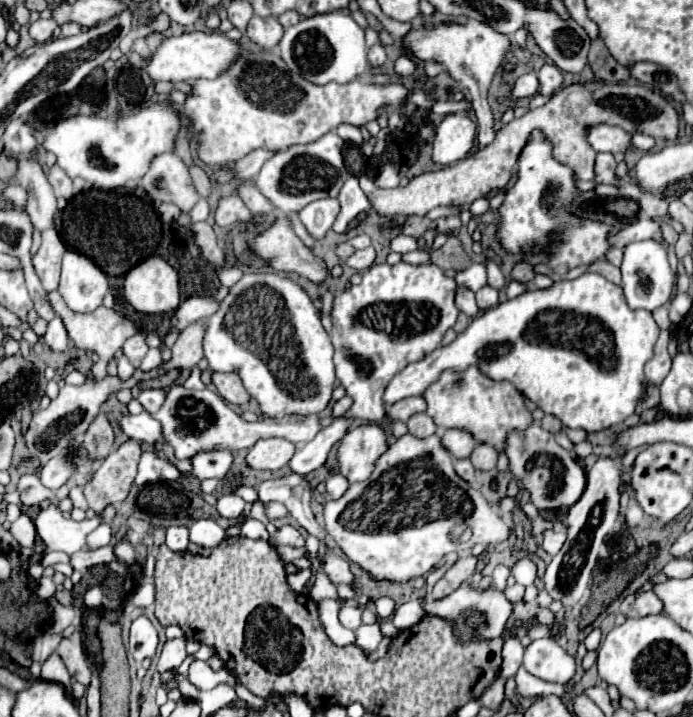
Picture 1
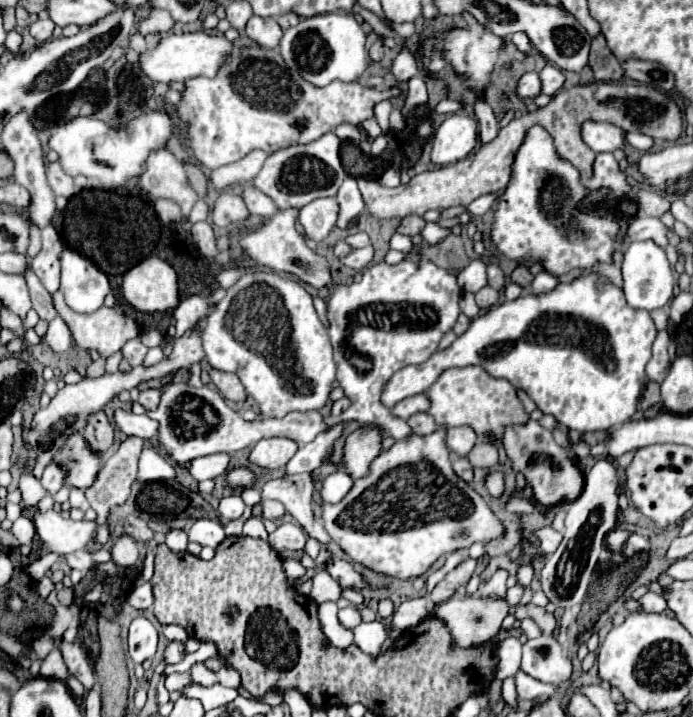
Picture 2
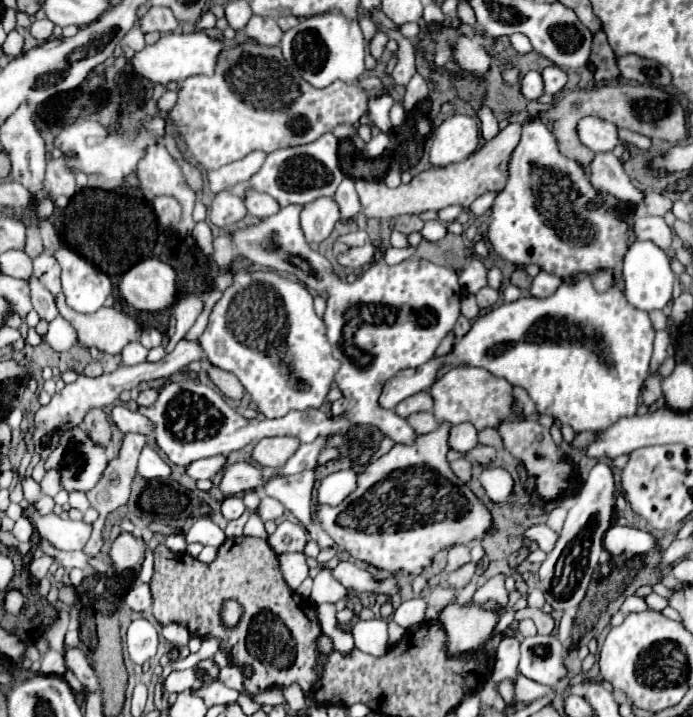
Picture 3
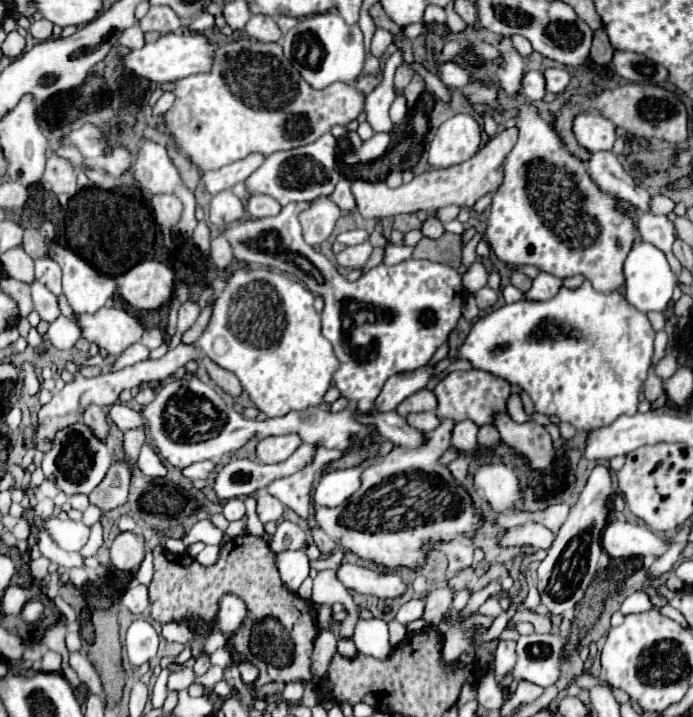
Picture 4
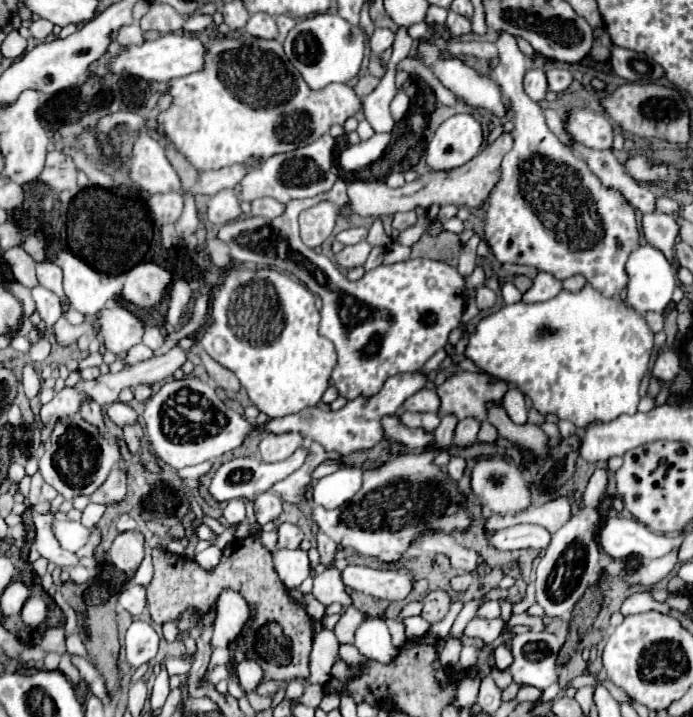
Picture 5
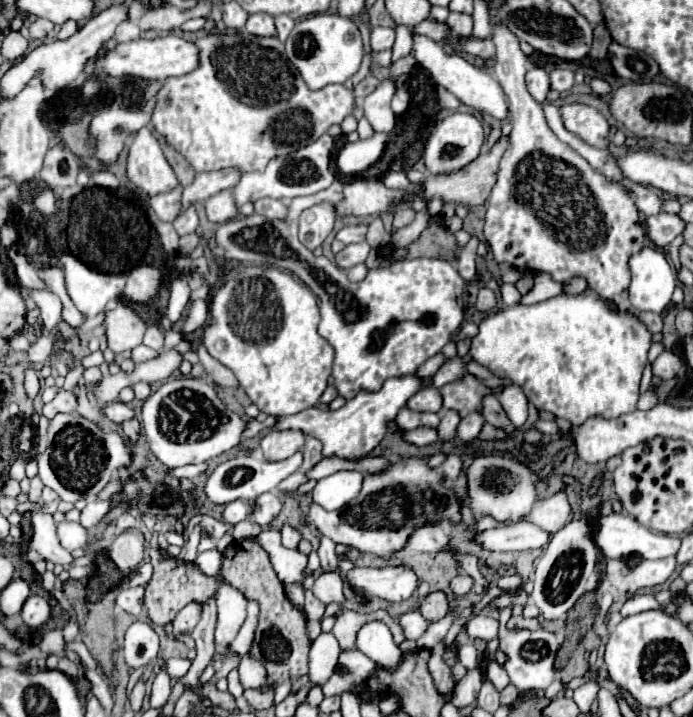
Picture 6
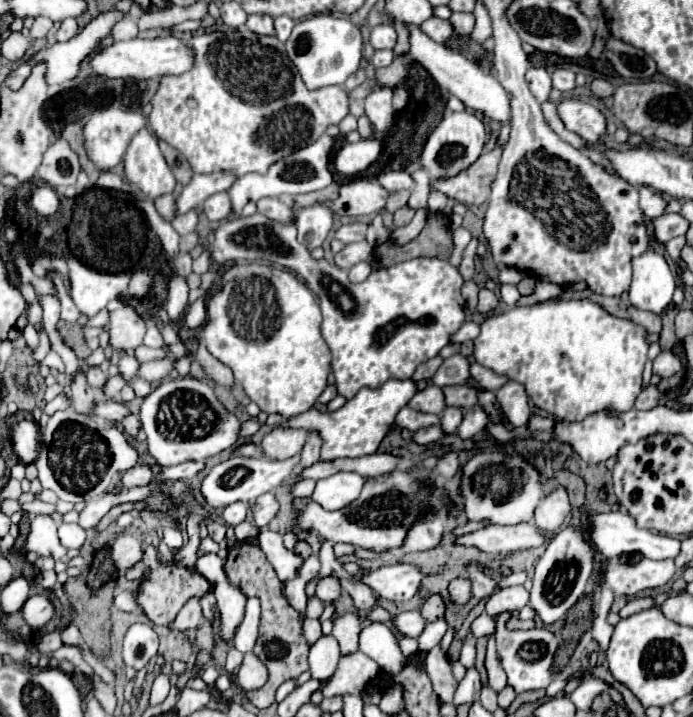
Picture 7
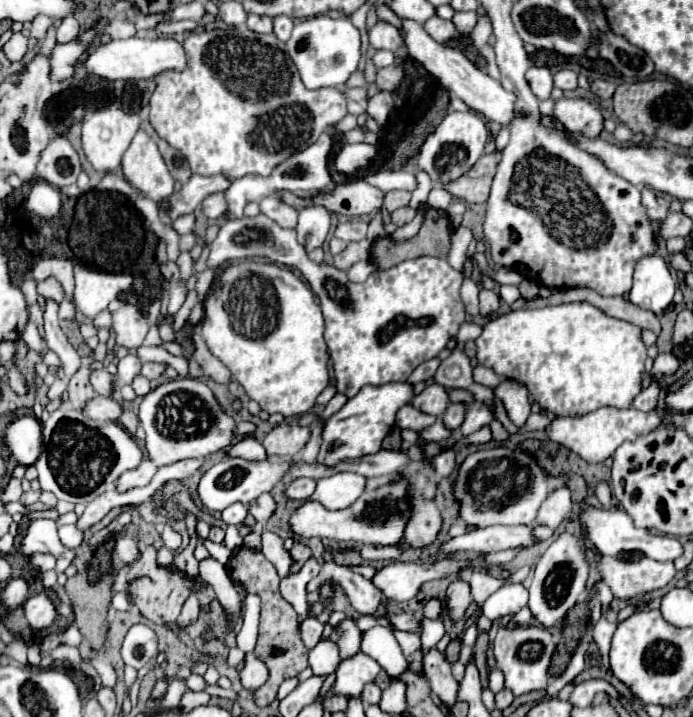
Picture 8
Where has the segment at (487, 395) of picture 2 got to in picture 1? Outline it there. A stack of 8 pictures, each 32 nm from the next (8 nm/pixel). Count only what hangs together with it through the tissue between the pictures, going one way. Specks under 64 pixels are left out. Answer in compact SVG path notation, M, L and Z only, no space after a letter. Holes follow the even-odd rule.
M466 368L462 372L442 372L442 376L428 386L424 398L428 402L426 414L434 418L440 430L468 430L476 440L482 440L494 446L496 450L504 448L506 434L510 430L524 430L532 422L532 416L524 406L522 394L510 382L490 380L480 368Z

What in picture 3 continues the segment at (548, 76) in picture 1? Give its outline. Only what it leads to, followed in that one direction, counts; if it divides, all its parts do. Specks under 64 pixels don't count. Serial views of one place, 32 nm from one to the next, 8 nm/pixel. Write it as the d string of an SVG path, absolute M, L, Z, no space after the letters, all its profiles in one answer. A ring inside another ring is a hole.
M548 66L542 70L542 78L544 78L544 92L546 94L560 94L568 82L568 74L558 68L558 66Z

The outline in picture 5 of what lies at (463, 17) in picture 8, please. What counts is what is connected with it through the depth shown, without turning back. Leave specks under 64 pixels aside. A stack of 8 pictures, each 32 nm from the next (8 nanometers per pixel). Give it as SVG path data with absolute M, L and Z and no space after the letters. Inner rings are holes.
M450 12L450 20L448 20L448 28L450 28L450 34L452 36L464 36L470 32L470 20Z

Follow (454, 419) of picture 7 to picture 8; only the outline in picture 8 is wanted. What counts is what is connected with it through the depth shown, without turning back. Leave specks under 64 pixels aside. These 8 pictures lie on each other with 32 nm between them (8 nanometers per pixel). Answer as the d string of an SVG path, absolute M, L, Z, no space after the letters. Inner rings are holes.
M450 404L444 412L444 424L448 428L454 428L454 430L460 428L464 414L466 414L466 408L468 408L468 404Z

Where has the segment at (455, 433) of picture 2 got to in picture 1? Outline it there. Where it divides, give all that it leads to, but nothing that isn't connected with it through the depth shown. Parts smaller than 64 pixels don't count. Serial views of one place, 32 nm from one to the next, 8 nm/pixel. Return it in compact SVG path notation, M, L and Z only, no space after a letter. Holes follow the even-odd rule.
M446 430L442 436L442 444L456 456L456 458L468 458L470 452L474 450L474 436L470 436L470 432L466 430Z

